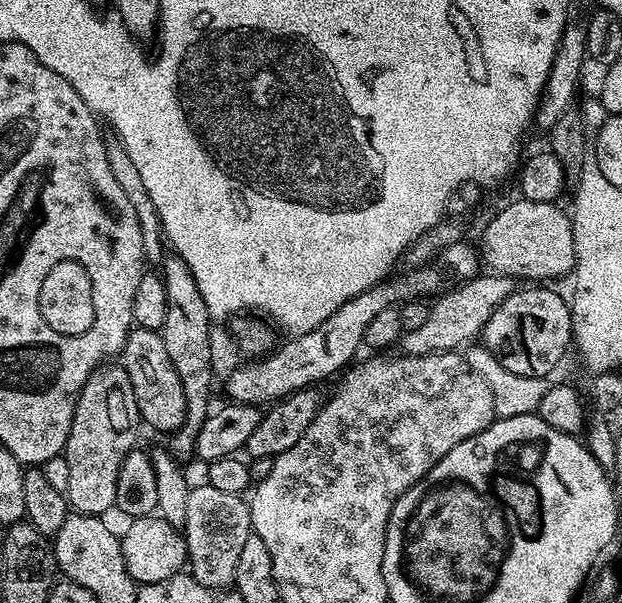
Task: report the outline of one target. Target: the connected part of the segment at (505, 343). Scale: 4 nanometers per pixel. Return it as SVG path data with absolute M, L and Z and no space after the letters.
M550 288L515 289L488 316L480 335L481 345L492 352L502 367L516 376L536 376L545 378L553 375L553 370L562 362L566 349L572 346L572 323L570 302L562 299Z

